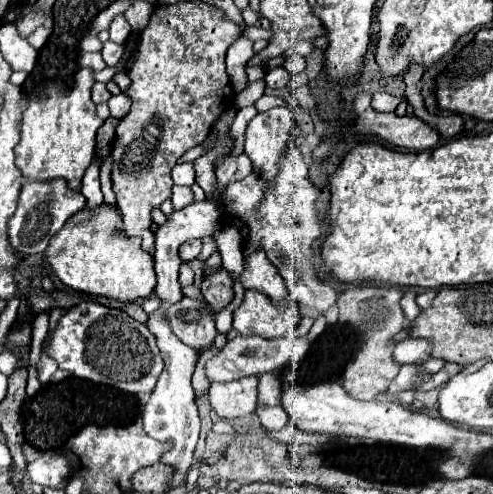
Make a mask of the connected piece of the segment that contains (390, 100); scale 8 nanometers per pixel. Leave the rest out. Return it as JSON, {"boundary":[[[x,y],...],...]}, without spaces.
{"boundary":[[[375,93],[373,95],[373,101],[371,101],[371,107],[375,109],[375,111],[395,111],[395,107],[397,107],[397,103],[399,103],[401,99],[397,99],[397,97],[393,97],[393,95],[389,95],[389,93]]]}

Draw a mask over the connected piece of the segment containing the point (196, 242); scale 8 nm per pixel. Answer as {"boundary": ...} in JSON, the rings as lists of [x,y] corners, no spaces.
{"boundary":[[[189,239],[187,243],[183,243],[183,245],[179,247],[179,257],[181,257],[183,261],[195,259],[199,253],[201,253],[201,239]]]}

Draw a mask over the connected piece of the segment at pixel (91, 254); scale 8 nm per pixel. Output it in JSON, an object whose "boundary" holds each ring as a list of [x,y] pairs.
{"boundary":[[[101,205],[93,211],[75,213],[51,239],[45,257],[53,273],[73,291],[99,295],[117,301],[145,299],[155,289],[153,255],[141,249],[139,239],[123,235],[123,221],[117,207]]]}

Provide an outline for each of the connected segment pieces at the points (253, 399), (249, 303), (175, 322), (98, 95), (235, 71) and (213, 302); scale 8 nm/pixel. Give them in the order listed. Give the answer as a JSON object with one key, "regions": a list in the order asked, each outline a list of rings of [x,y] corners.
{"regions":[[[[245,377],[229,383],[213,383],[209,403],[219,417],[247,417],[257,407],[257,377]]],[[[245,291],[243,303],[233,311],[233,327],[241,335],[259,335],[265,339],[275,339],[287,335],[301,321],[299,303],[287,301],[281,307],[271,303],[267,295],[259,291]]],[[[183,297],[179,303],[175,303],[175,307],[171,307],[171,311],[167,311],[167,317],[171,319],[171,329],[175,335],[197,353],[213,347],[217,337],[215,321],[199,299]]],[[[95,83],[91,87],[91,99],[93,99],[93,103],[105,103],[109,97],[111,97],[111,93],[107,91],[107,87],[103,83]]],[[[239,37],[227,51],[227,73],[237,93],[241,93],[249,83],[245,75],[245,67],[253,59],[253,55],[255,55],[253,41],[247,37]]],[[[225,269],[209,275],[201,283],[201,293],[213,313],[219,313],[233,301],[233,281]]]]}

